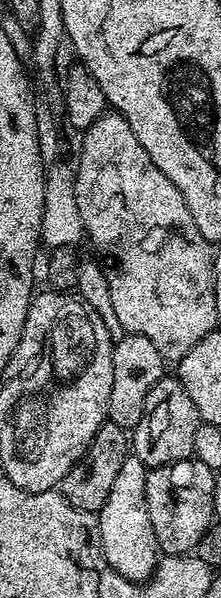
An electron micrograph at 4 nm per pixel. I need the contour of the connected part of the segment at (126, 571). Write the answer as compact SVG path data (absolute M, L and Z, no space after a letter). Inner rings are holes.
M134 456L128 457L118 471L110 496L98 512L100 520L100 547L106 556L106 564L131 582L147 582L156 572L158 547L154 536L154 524L150 524L150 508L146 508L146 476L149 467Z

